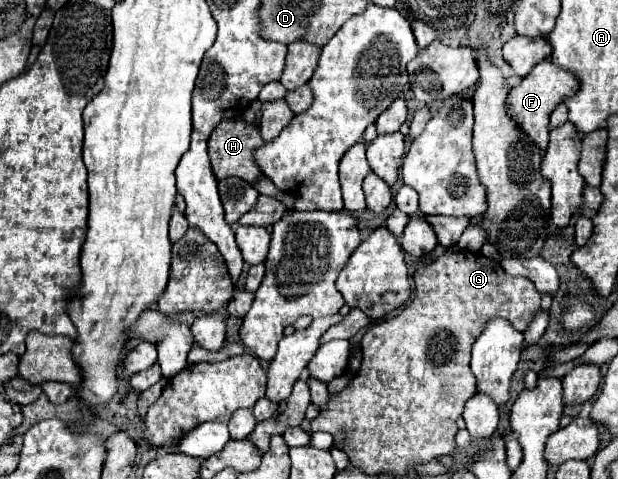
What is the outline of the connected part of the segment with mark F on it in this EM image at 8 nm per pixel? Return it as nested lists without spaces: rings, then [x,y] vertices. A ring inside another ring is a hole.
[[[546,58],[544,62],[536,64],[532,68],[532,72],[528,76],[524,76],[522,82],[516,88],[510,90],[510,94],[508,94],[508,110],[510,110],[512,118],[516,118],[520,128],[544,150],[548,146],[548,134],[550,134],[548,118],[550,118],[552,110],[560,102],[564,102],[568,96],[576,94],[578,88],[580,88],[580,82],[572,72],[552,64],[552,60]]]

